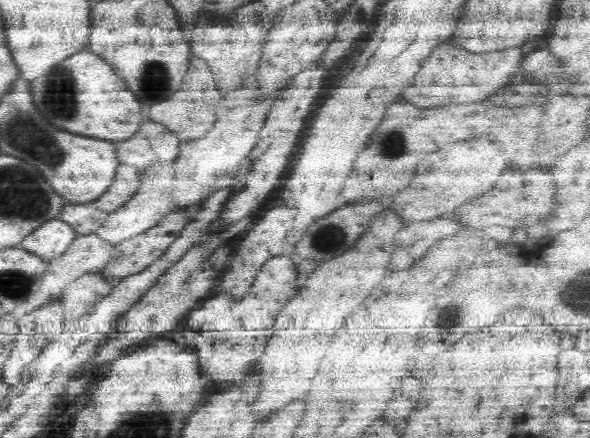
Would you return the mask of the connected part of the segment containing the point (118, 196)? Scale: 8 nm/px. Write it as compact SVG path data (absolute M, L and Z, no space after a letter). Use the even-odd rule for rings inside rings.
M120 164L117 168L116 178L114 178L110 188L95 200L96 207L111 213L116 208L124 206L138 190L138 174L130 176L126 170L126 165Z

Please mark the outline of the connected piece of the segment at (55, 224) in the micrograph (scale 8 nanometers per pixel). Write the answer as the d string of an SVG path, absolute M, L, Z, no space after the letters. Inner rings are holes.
M59 216L59 218L44 222L42 226L37 226L19 244L24 250L49 260L54 257L58 258L66 252L79 235L76 230L72 230L68 222Z

